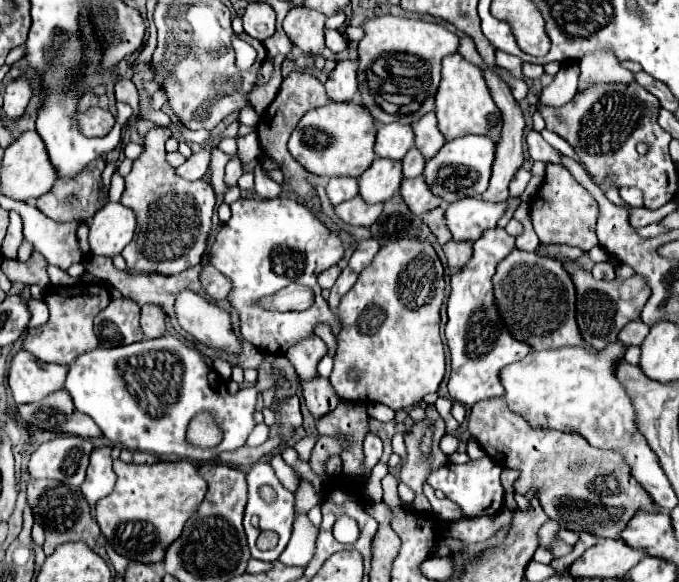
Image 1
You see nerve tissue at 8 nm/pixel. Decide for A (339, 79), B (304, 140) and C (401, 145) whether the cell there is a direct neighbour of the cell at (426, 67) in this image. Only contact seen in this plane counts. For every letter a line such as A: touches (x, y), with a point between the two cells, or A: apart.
A: touches (357, 79)
B: touches (368, 112)
C: touches (395, 122)

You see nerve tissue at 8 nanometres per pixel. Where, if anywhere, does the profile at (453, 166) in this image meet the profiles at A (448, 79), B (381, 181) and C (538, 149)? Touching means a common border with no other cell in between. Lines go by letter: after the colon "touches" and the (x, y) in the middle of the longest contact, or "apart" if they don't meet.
A: touches (474, 134)
B: apart
C: apart

